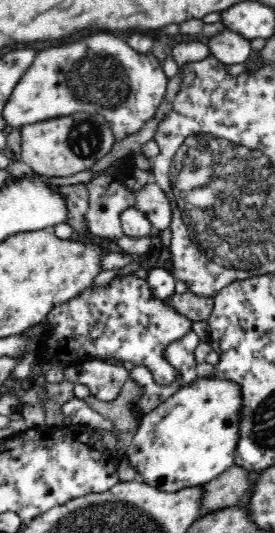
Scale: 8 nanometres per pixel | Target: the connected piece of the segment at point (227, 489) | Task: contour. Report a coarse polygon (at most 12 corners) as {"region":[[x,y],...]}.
{"region":[[239,464],[204,483],[202,515],[235,506],[251,489]]}

